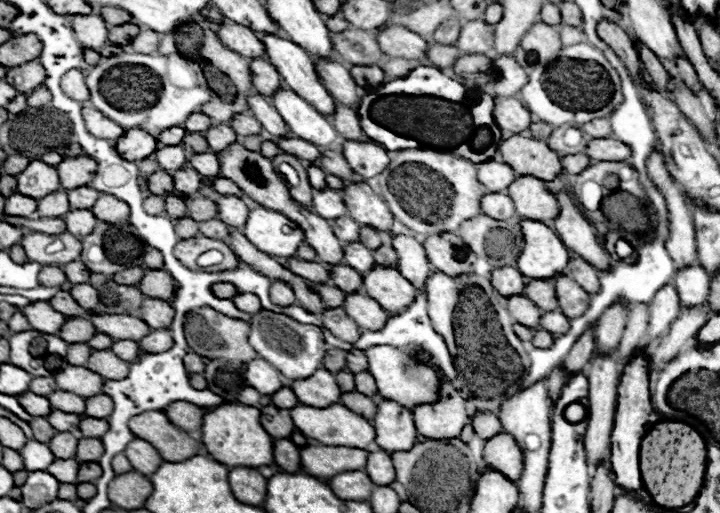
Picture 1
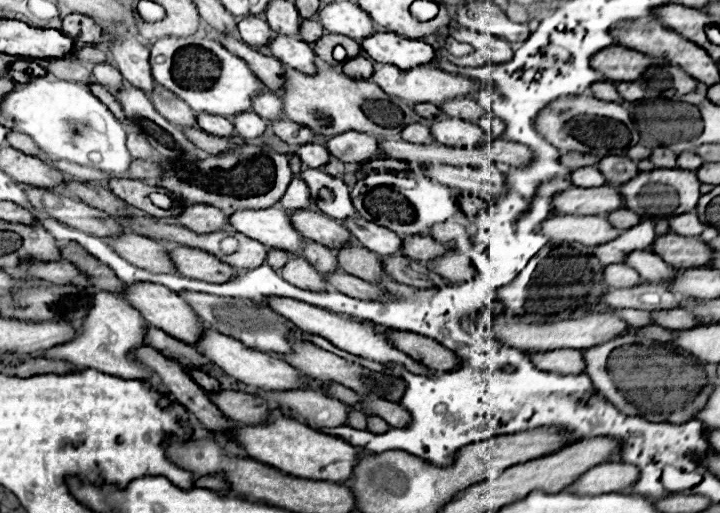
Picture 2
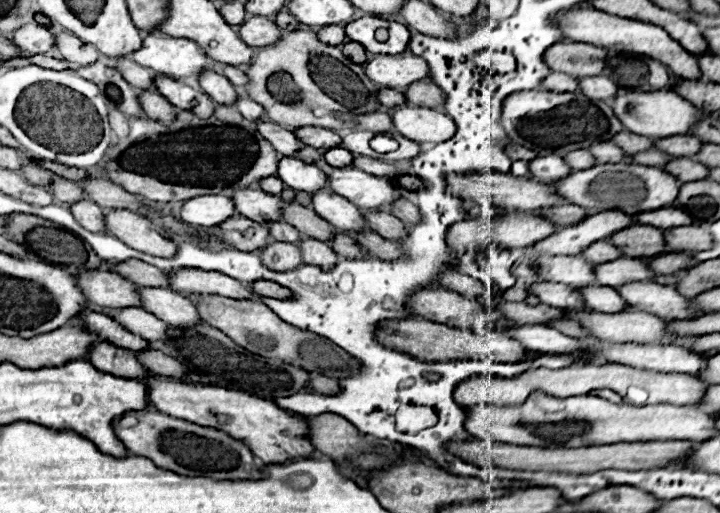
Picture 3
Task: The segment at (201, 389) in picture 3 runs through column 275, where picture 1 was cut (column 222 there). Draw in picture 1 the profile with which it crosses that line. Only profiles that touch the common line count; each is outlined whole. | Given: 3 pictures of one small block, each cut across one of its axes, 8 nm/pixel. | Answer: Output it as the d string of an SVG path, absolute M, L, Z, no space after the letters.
M224 402L208 408L202 422L202 442L208 454L226 466L274 466L272 438L260 424L260 410L238 402Z

